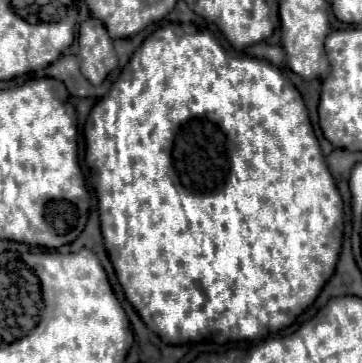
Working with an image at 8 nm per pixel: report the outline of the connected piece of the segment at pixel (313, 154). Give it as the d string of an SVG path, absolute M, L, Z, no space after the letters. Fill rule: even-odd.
M187 23L159 27L141 43L109 94L91 109L85 125L85 143L85 163L95 179L93 187L98 199L101 233L117 279L127 301L137 309L145 325L165 343L183 345L189 341L203 341L205 337L215 342L250 341L282 335L282 330L292 325L295 317L315 301L325 281L333 275L343 241L343 201L315 139L301 93L287 75L269 61L231 55L209 31Z

